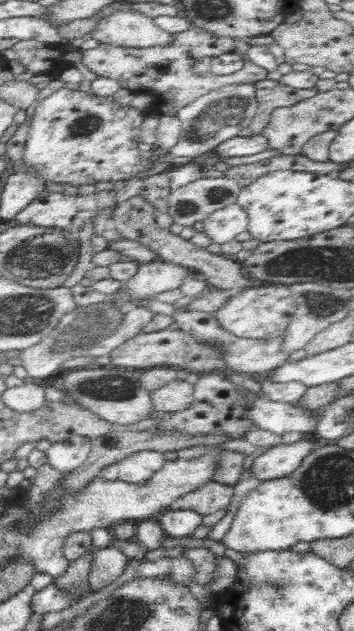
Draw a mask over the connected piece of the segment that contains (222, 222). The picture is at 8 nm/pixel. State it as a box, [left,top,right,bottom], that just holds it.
[202,204,249,244]

